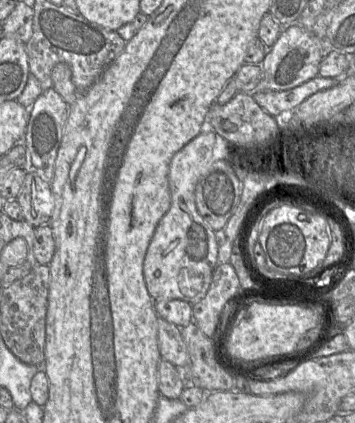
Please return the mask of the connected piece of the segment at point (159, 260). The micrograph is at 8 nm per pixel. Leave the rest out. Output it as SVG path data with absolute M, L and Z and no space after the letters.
M214 131L201 132L172 158L168 172L171 206L158 223L147 249L143 276L147 290L155 300L179 299L191 305L206 295L213 272L218 265L220 235L213 231L199 214L195 187L203 173L214 163Z

